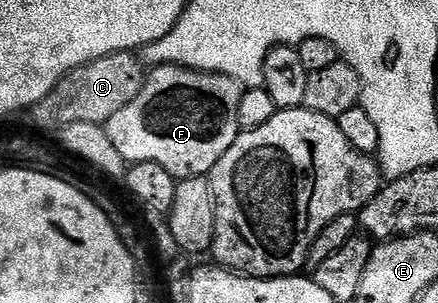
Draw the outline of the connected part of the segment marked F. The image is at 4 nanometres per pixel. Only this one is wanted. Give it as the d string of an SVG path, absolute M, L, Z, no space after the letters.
M161 64L147 73L138 98L122 106L122 110L118 110L118 114L108 120L108 137L110 142L114 142L114 150L122 154L125 165L154 162L178 182L195 176L207 177L222 154L226 154L226 150L230 150L230 146L234 146L234 142L240 137L242 129L238 122L238 102L242 102L242 85L229 76Z

